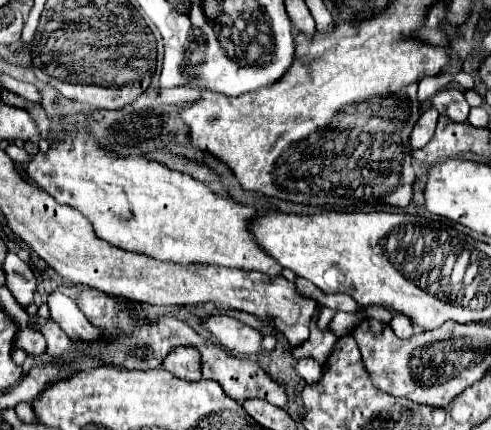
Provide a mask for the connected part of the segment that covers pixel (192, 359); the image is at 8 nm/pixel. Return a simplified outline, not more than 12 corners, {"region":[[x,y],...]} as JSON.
{"region":[[194,348],[170,350],[162,364],[184,380],[200,380],[200,354]]}

